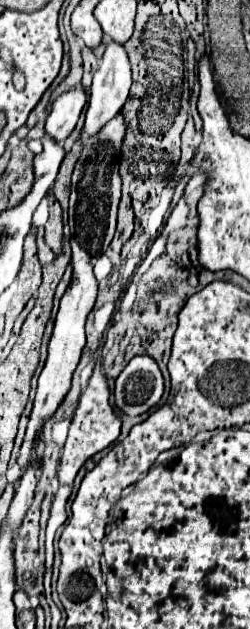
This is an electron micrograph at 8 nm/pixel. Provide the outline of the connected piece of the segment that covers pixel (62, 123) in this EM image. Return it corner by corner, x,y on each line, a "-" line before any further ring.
69,90
53,102
49,118
45,122
45,134
61,144
75,128
79,114
85,106
85,92
83,90

